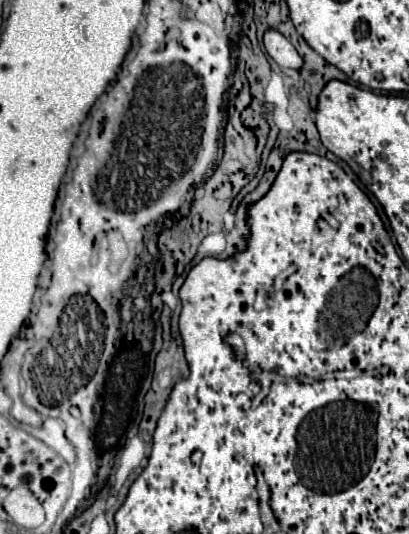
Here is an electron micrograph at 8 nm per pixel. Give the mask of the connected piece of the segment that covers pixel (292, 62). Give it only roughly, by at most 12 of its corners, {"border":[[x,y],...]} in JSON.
{"border":[[274,29],[264,33],[268,55],[284,69],[300,71],[304,61]]}

